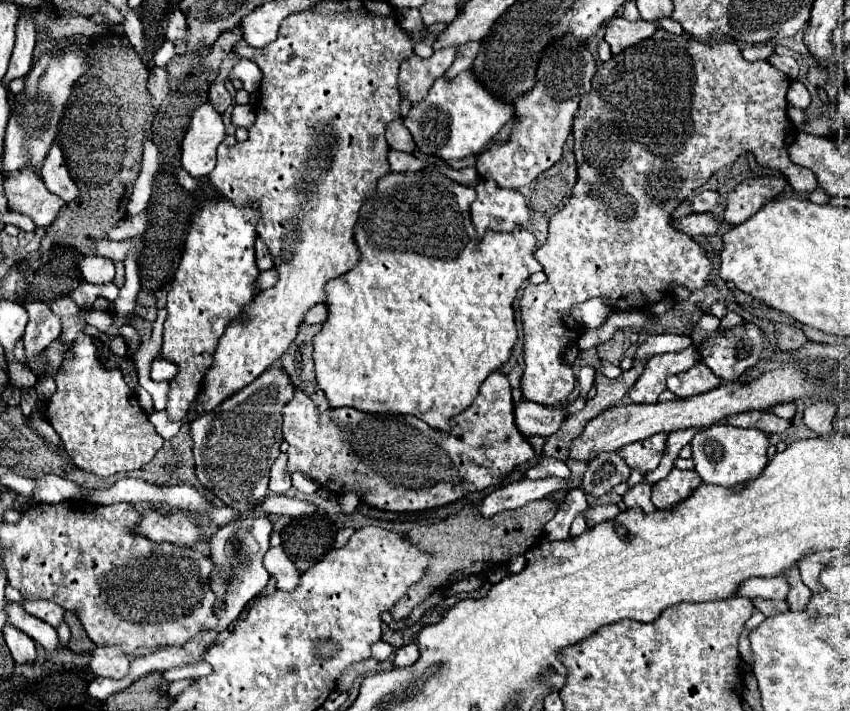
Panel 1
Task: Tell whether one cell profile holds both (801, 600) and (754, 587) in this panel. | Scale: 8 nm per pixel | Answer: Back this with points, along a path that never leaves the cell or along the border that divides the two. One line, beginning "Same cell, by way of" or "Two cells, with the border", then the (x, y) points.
Two cells, with the border (781, 575), (789, 583), (790, 586), (789, 593), (787, 594), (786, 599)

